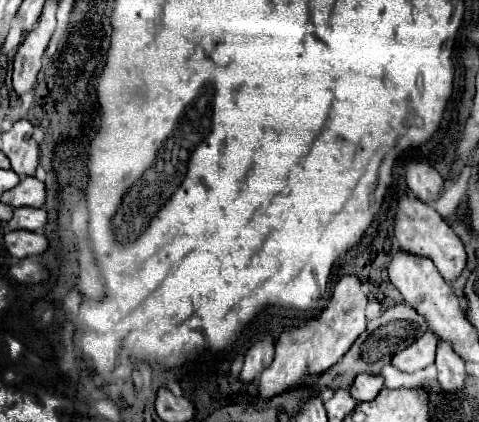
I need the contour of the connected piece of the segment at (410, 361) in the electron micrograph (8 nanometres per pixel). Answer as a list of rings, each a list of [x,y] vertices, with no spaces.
[[[426,332],[420,336],[414,344],[404,348],[392,358],[392,364],[400,368],[402,372],[416,372],[422,370],[430,364],[434,364],[436,358],[436,348],[438,348],[438,336],[434,332]]]

